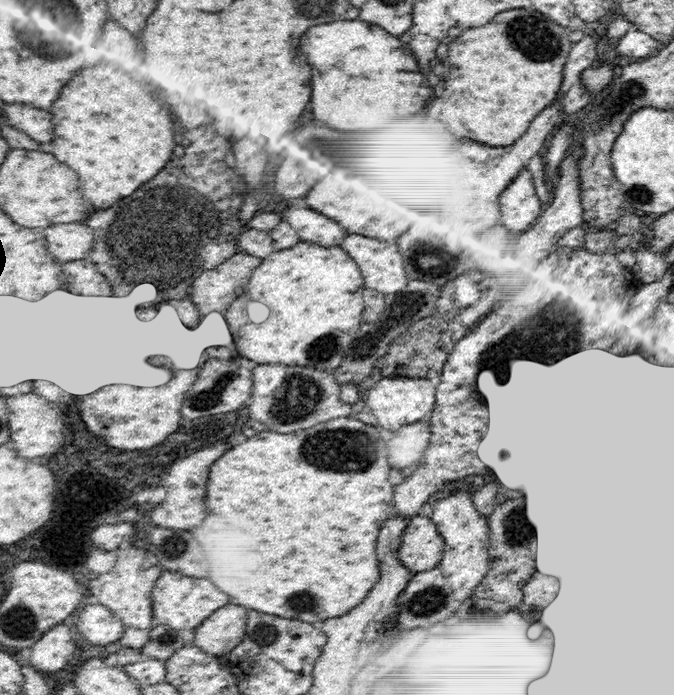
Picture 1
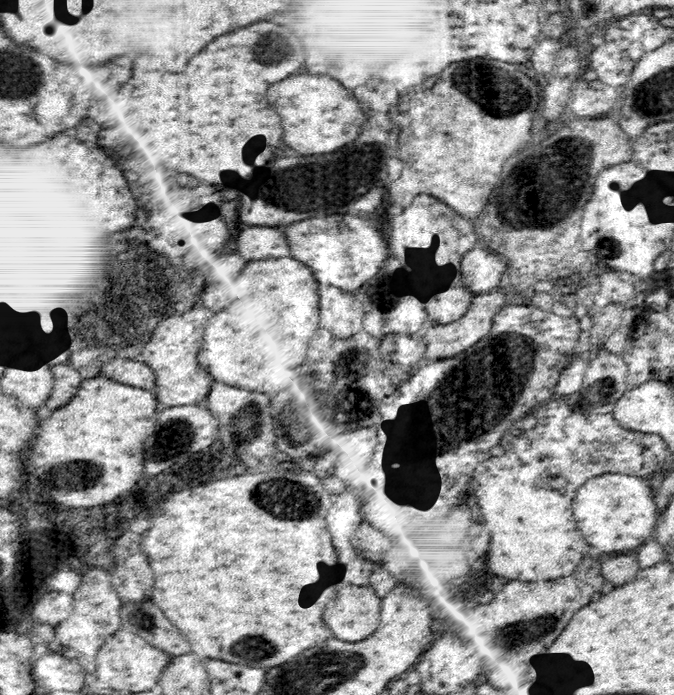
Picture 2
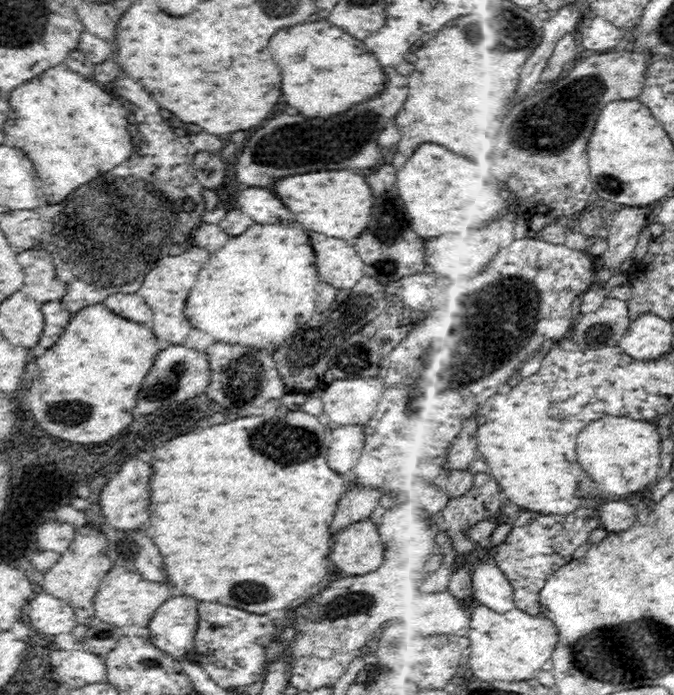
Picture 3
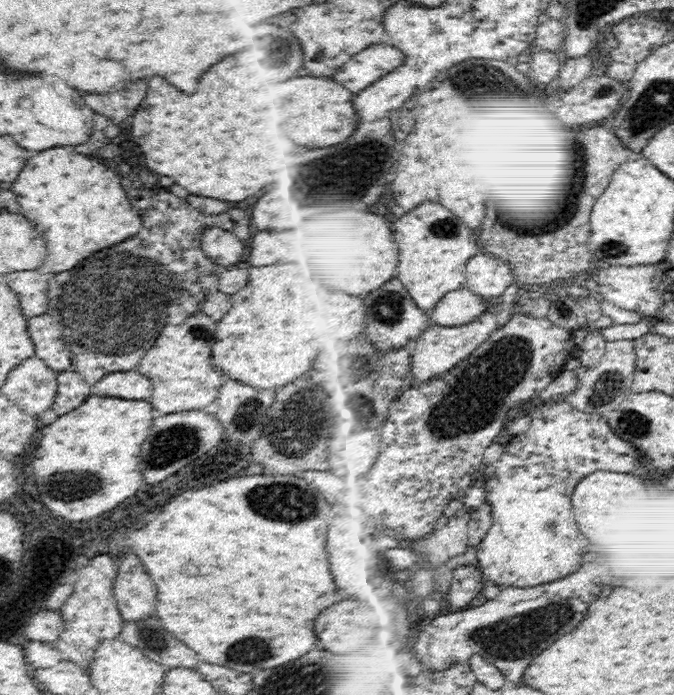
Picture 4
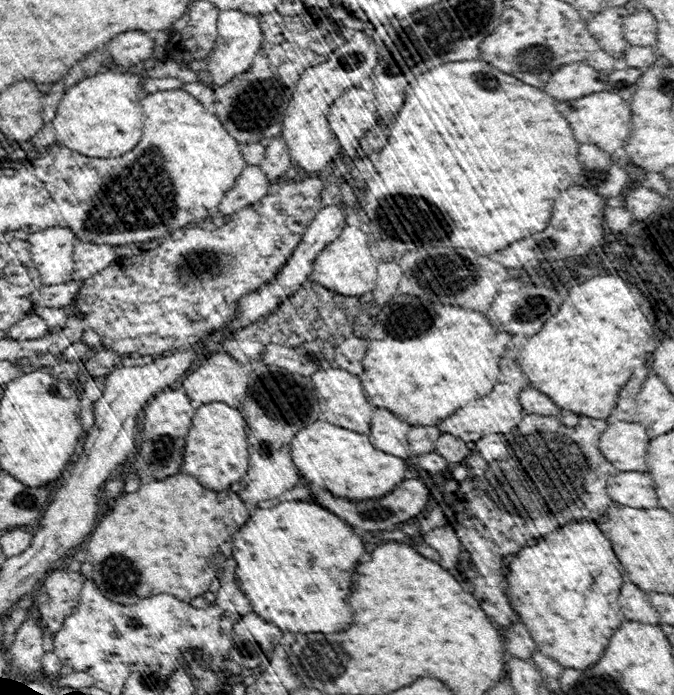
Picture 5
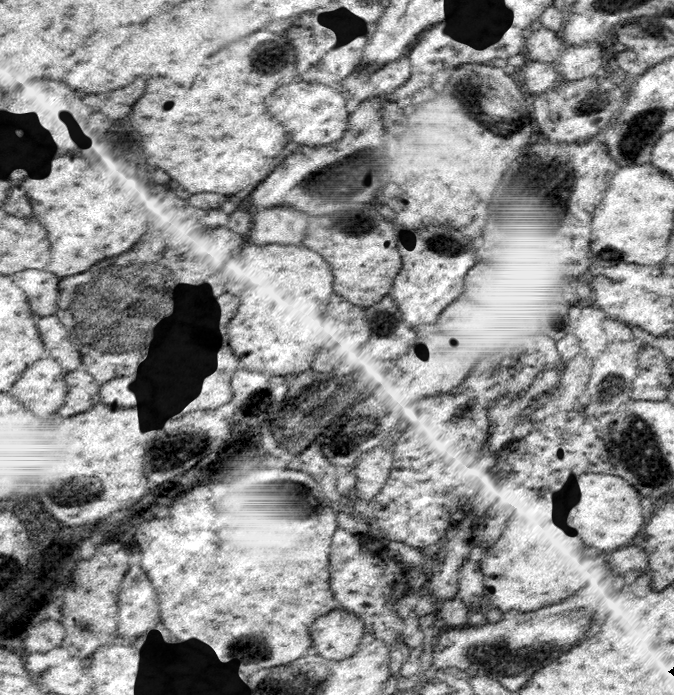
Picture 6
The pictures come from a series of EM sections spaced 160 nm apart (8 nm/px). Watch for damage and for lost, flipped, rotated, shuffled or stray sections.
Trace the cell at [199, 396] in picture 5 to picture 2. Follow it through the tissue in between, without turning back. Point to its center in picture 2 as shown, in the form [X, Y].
[450, 304]

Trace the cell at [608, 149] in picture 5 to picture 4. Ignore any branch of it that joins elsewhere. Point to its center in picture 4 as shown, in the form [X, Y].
[120, 673]

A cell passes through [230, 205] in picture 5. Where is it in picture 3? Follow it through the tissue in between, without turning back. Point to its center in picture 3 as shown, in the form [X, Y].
[464, 450]

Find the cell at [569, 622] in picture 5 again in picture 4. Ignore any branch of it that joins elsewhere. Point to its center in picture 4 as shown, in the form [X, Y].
[79, 206]

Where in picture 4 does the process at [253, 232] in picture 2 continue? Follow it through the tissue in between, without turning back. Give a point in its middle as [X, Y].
[267, 248]

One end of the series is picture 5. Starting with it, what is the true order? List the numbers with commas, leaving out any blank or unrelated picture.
5, 1, 3, 2, 4, 6

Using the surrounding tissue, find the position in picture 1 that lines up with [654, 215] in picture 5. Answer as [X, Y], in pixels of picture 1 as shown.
[109, 511]

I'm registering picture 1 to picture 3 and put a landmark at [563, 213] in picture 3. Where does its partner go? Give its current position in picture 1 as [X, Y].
[597, 229]

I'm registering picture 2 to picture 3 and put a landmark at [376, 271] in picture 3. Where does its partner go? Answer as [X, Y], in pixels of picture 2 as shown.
[373, 315]

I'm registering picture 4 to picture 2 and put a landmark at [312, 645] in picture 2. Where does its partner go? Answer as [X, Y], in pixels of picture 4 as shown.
[311, 648]

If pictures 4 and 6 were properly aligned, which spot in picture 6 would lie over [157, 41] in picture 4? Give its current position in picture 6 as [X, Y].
[149, 28]

